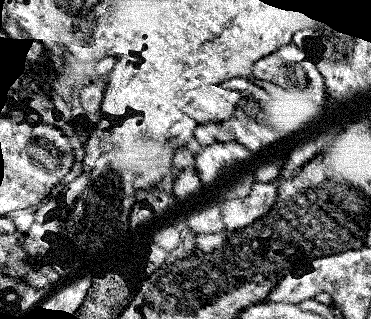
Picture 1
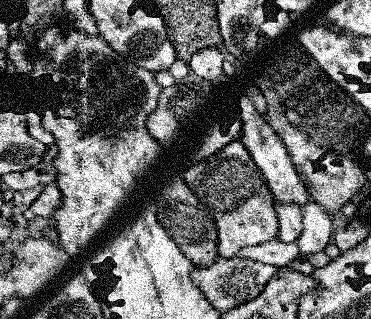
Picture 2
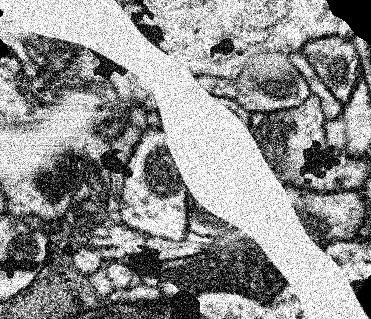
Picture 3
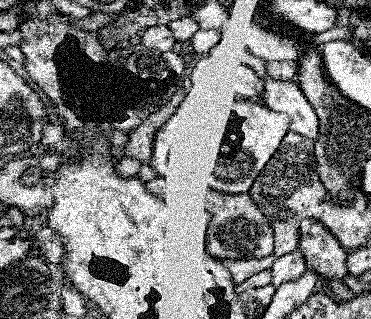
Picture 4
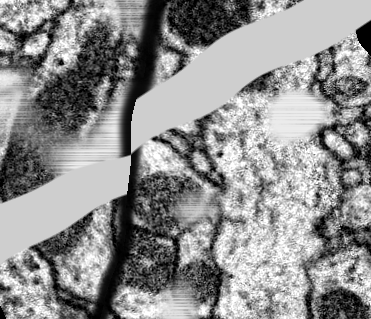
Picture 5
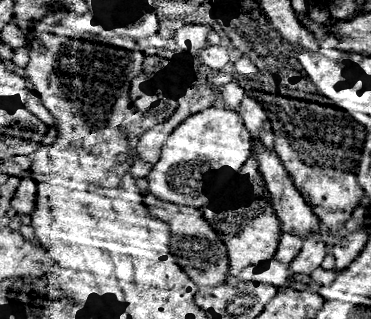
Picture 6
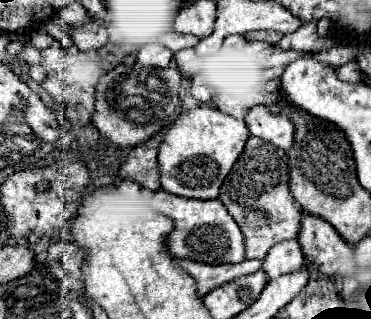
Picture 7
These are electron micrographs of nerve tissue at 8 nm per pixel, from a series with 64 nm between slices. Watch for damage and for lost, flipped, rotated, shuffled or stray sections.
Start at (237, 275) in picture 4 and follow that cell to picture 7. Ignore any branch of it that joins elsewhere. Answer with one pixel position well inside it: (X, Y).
(206, 277)

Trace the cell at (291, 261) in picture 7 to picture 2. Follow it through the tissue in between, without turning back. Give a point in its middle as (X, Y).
(289, 215)

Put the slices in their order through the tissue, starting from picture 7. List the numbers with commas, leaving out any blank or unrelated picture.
7, 4, 3, 1, 6, 2, 5

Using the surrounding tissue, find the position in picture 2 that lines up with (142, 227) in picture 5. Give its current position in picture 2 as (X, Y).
(209, 159)

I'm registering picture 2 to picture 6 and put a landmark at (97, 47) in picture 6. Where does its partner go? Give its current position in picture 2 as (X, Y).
(108, 76)

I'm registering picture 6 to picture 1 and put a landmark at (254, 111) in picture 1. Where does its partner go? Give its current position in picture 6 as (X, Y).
(185, 244)

